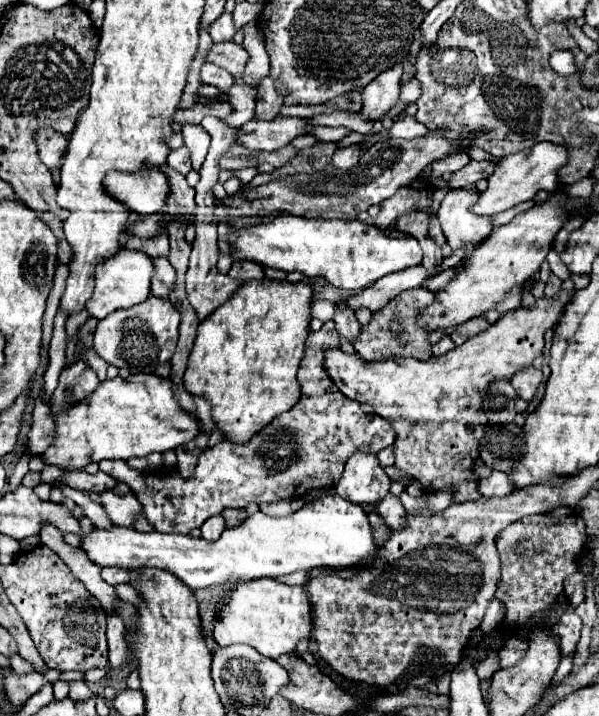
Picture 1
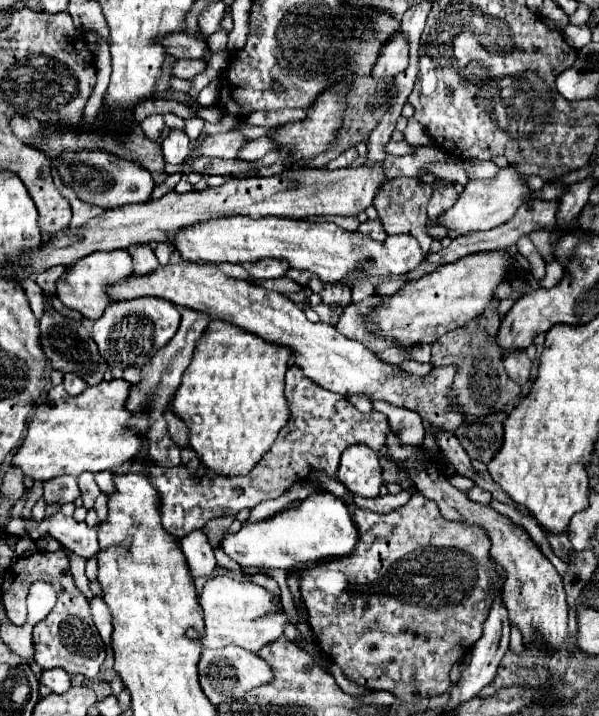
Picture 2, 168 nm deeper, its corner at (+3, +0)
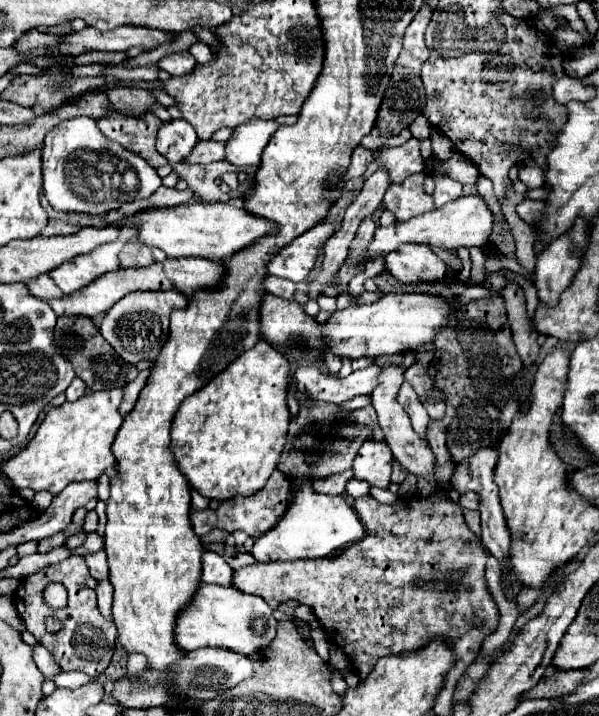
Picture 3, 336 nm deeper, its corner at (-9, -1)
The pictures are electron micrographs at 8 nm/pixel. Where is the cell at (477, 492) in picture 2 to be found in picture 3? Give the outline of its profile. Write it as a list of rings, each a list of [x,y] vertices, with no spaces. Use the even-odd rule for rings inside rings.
[[[466,492],[460,496],[460,506],[468,508],[468,510],[478,510],[480,508],[480,496],[476,496],[476,492]]]

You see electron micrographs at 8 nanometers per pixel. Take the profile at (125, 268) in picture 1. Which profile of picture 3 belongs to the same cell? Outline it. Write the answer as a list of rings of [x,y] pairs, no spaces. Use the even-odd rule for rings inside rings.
[[[136,225],[123,227],[120,231],[120,240],[104,244],[104,248],[96,248],[96,252],[88,252],[88,256],[76,256],[76,260],[64,262],[60,268],[54,268],[50,276],[64,294],[74,294],[92,284],[102,274],[120,270],[118,254],[126,240],[130,240],[130,233],[137,233]]]

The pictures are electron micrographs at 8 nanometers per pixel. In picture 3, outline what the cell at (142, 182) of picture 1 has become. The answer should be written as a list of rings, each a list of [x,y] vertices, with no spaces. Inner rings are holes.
[[[78,116],[66,122],[60,122],[52,132],[48,132],[42,148],[42,170],[44,170],[44,194],[48,202],[60,212],[86,212],[86,214],[104,214],[110,208],[120,208],[124,198],[142,200],[150,198],[160,186],[162,178],[158,172],[140,156],[130,150],[124,150],[120,144],[108,140],[88,116]],[[130,166],[136,174],[136,188],[124,190],[124,168]],[[96,172],[96,180],[94,180]],[[100,172],[100,176],[98,176]],[[106,172],[108,178],[106,180]],[[108,200],[108,206],[106,206]]]

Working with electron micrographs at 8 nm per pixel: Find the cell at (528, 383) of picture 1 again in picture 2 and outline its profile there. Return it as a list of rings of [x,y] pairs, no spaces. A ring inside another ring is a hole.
[[[514,351],[514,353],[506,353],[504,355],[504,367],[506,367],[506,373],[518,383],[518,385],[524,385],[530,377],[530,369],[532,369],[532,361],[528,359],[526,351]]]

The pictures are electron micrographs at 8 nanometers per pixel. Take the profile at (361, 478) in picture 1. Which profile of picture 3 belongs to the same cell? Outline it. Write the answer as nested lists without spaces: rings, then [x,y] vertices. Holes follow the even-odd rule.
[[[366,440],[352,464],[354,478],[386,490],[390,486],[390,474],[392,474],[390,462],[392,462],[392,452],[386,442]]]

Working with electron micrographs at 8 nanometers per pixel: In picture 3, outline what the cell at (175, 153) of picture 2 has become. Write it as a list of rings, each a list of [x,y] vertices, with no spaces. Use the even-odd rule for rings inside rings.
[[[182,118],[164,122],[158,132],[158,140],[156,140],[158,152],[162,152],[162,156],[170,164],[184,162],[184,158],[192,152],[196,144],[198,144],[196,130],[192,128],[192,124],[188,124]]]

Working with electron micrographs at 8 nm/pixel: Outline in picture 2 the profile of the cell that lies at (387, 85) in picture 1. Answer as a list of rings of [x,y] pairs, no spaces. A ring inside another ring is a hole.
[[[398,29],[388,43],[384,43],[384,51],[380,51],[380,59],[376,59],[376,67],[372,69],[372,77],[388,79],[402,73],[408,67],[408,39]]]

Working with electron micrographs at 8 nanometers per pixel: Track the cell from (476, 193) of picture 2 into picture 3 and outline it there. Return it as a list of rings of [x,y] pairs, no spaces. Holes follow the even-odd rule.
[[[478,194],[462,196],[460,200],[454,200],[452,204],[446,204],[444,208],[414,216],[406,222],[396,222],[388,228],[378,226],[364,260],[372,260],[376,254],[388,254],[404,242],[418,242],[418,244],[438,246],[438,248],[446,248],[446,250],[456,250],[458,246],[466,246],[466,248],[478,246],[478,248],[482,248],[490,240],[492,230],[494,230],[494,214],[490,212],[486,200]]]

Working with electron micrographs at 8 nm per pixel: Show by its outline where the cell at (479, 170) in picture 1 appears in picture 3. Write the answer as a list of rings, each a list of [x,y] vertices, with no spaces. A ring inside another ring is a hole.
[[[424,172],[408,176],[400,184],[390,184],[384,196],[384,208],[396,216],[396,222],[406,222],[412,214],[434,210],[434,198],[424,192]]]

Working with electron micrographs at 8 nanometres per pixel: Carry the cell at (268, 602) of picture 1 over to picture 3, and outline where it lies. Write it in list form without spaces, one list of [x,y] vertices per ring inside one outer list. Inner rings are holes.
[[[202,584],[192,600],[192,606],[184,608],[176,624],[176,640],[182,650],[192,652],[206,646],[232,648],[240,654],[254,654],[266,648],[276,636],[278,620],[264,598],[254,594],[244,594],[234,586],[212,586]]]

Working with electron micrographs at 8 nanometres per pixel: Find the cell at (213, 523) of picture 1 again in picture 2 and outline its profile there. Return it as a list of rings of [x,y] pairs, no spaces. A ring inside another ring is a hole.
[[[192,531],[190,535],[186,535],[182,539],[180,545],[182,545],[182,551],[188,559],[192,577],[212,575],[212,571],[216,569],[216,559],[214,559],[214,551],[212,551],[204,531]]]

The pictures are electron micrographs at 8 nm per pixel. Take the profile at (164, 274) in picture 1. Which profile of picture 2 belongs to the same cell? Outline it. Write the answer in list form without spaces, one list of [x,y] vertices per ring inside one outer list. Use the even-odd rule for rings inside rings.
[[[150,245],[128,247],[128,253],[132,255],[132,261],[134,261],[134,267],[132,267],[134,275],[146,275],[146,273],[152,273],[156,267],[160,267]]]

